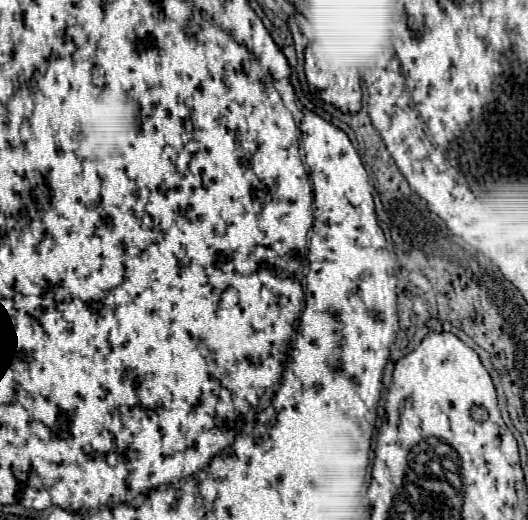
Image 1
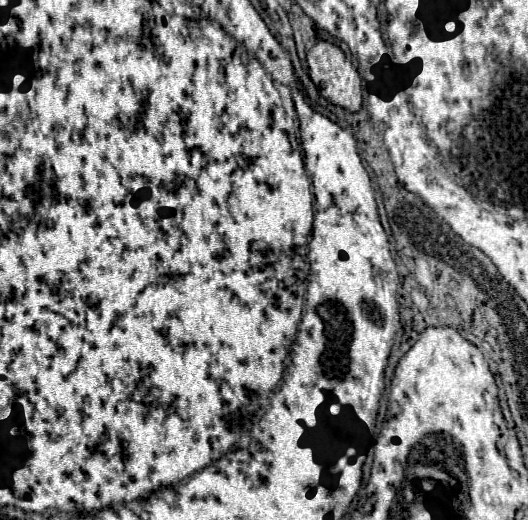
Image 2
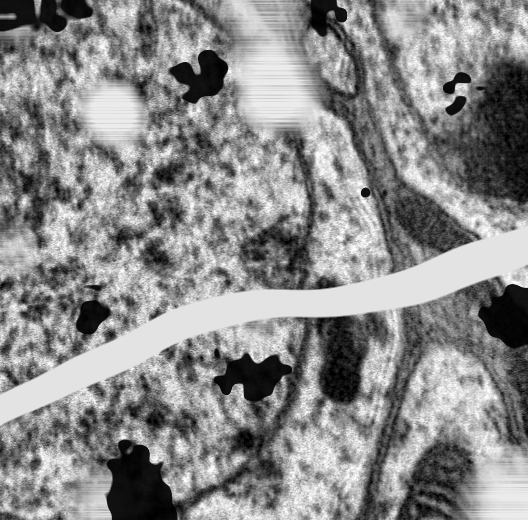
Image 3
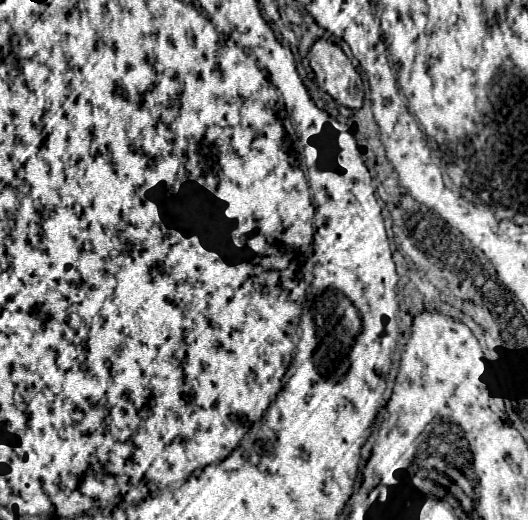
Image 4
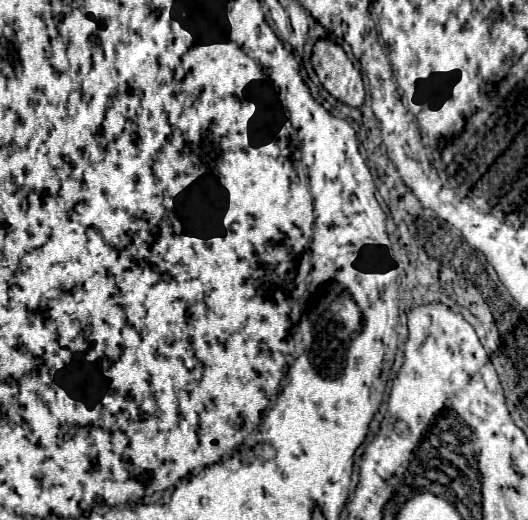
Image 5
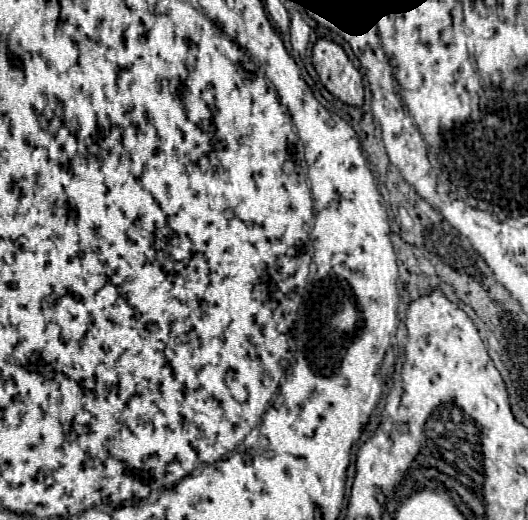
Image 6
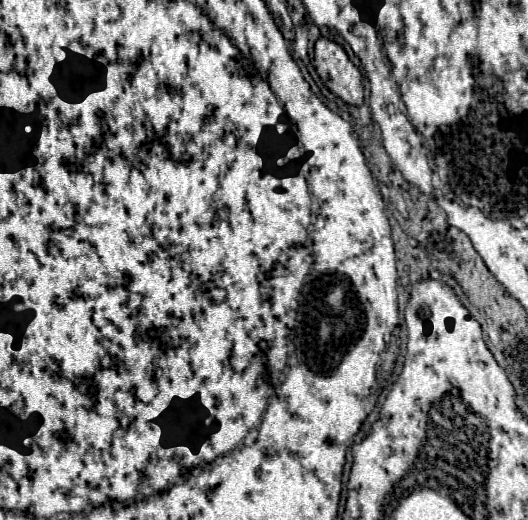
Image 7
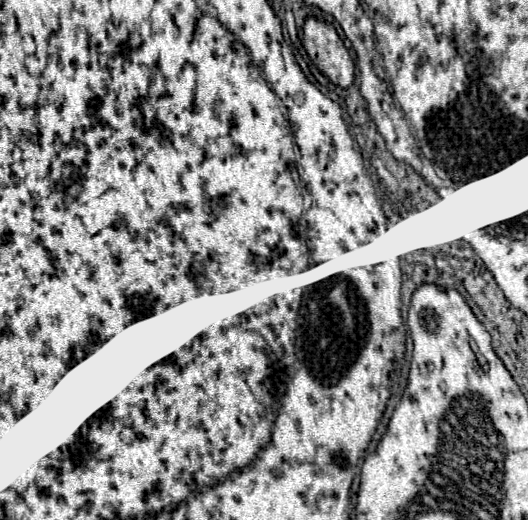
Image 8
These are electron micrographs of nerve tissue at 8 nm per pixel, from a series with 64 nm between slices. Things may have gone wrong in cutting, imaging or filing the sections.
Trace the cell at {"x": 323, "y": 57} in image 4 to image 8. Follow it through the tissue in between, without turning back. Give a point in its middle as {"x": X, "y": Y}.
{"x": 322, "y": 42}

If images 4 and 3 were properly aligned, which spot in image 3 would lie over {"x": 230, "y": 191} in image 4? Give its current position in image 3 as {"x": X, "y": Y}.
{"x": 225, "y": 176}

